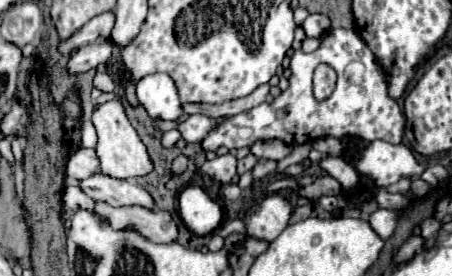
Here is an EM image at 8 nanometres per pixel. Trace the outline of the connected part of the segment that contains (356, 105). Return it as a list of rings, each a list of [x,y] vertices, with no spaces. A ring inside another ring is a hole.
[[[330,29],[322,37],[320,49],[314,53],[304,53],[302,49],[294,51],[292,63],[290,63],[290,87],[280,93],[272,103],[262,103],[250,111],[244,111],[236,117],[224,119],[220,125],[212,127],[208,135],[202,141],[204,151],[218,151],[220,147],[228,149],[240,149],[240,147],[252,147],[260,139],[282,139],[286,145],[300,145],[300,143],[312,143],[320,137],[348,137],[358,135],[366,141],[388,141],[388,143],[400,143],[402,131],[404,131],[404,115],[394,99],[388,95],[388,81],[382,65],[366,47],[366,41],[352,29]],[[318,63],[328,63],[338,73],[338,83],[334,93],[324,99],[316,101],[312,95],[312,73]],[[356,63],[356,69],[352,73],[348,71],[348,65]],[[234,121],[246,121],[246,139],[240,135],[240,127]]]

